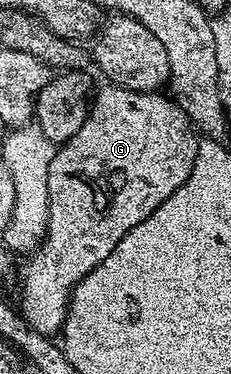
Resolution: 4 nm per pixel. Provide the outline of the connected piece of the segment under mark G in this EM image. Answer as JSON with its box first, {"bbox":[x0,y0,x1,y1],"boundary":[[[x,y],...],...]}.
{"bbox":[18,84,198,336],"boundary":[[[111,84],[105,85],[105,87],[105,90],[97,89],[95,91],[82,128],[78,128],[78,132],[74,132],[72,139],[63,143],[57,149],[54,160],[50,160],[50,176],[48,177],[50,204],[48,205],[46,229],[43,231],[42,241],[39,243],[38,249],[25,257],[28,259],[25,260],[24,267],[20,270],[20,286],[24,289],[24,295],[20,298],[20,306],[18,302],[18,313],[24,317],[28,326],[34,328],[34,332],[39,334],[56,336],[63,331],[64,321],[68,315],[68,301],[72,299],[72,289],[91,270],[98,268],[98,264],[102,264],[102,260],[106,260],[106,256],[110,256],[110,252],[114,252],[114,248],[118,248],[118,240],[122,240],[122,236],[126,236],[126,232],[130,232],[130,228],[142,224],[142,220],[146,220],[146,216],[155,212],[158,204],[170,200],[170,196],[174,196],[174,192],[178,192],[178,188],[182,188],[182,184],[186,184],[186,176],[190,176],[190,168],[194,168],[198,134],[192,125],[192,121],[186,116],[186,112],[182,112],[180,105],[171,96],[164,92],[126,90],[122,86]]]}

